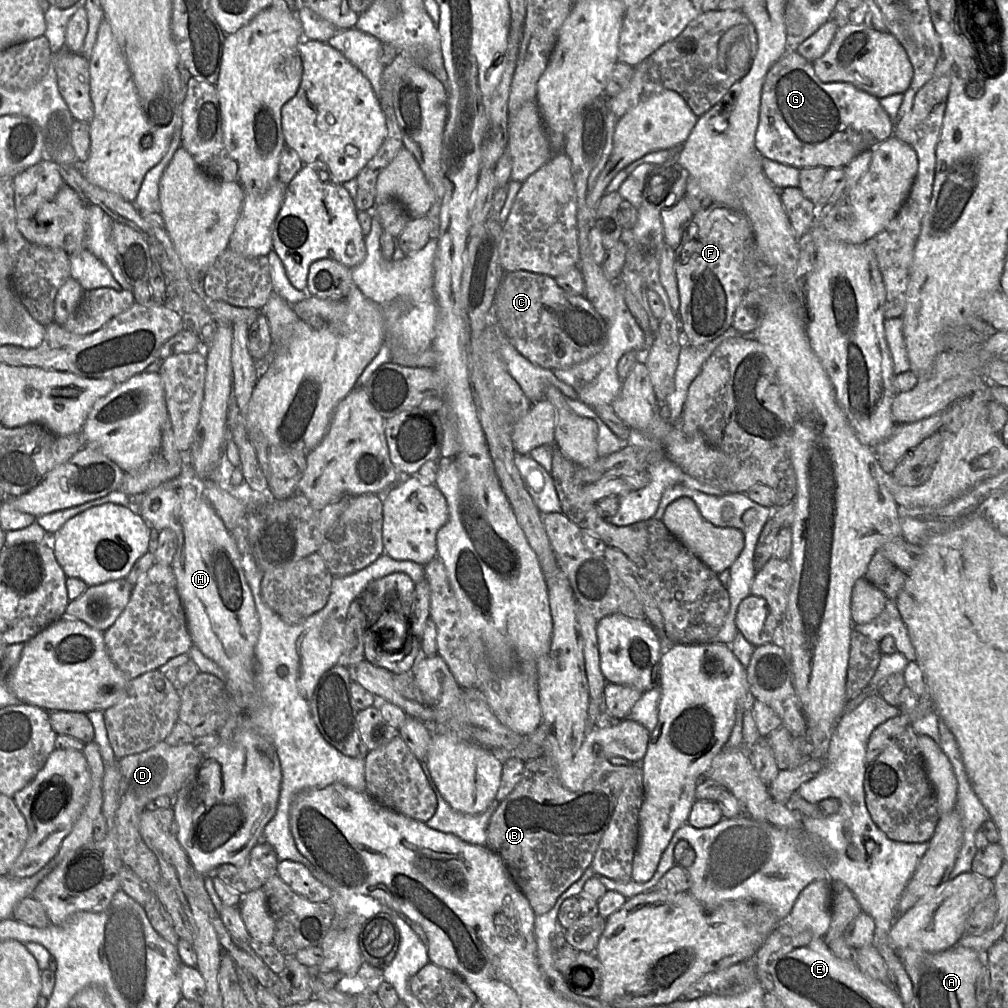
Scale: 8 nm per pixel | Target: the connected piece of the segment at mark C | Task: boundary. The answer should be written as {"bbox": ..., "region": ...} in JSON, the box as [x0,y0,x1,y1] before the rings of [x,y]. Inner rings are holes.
{"bbox":[493,272,608,371],"region":[[[505,272],[495,295],[493,316],[505,338],[522,356],[552,371],[591,358],[608,339],[607,323],[589,300],[566,292],[555,278],[543,274]]]}

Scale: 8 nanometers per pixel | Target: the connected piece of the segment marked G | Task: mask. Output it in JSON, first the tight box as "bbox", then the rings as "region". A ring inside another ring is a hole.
{"bbox":[755,51,894,170],"region":[[[796,51],[786,52],[768,71],[763,83],[755,145],[762,157],[799,170],[810,167],[845,168],[857,155],[873,149],[894,136],[893,121],[879,100],[849,83],[824,83],[816,75],[812,62]]]}

